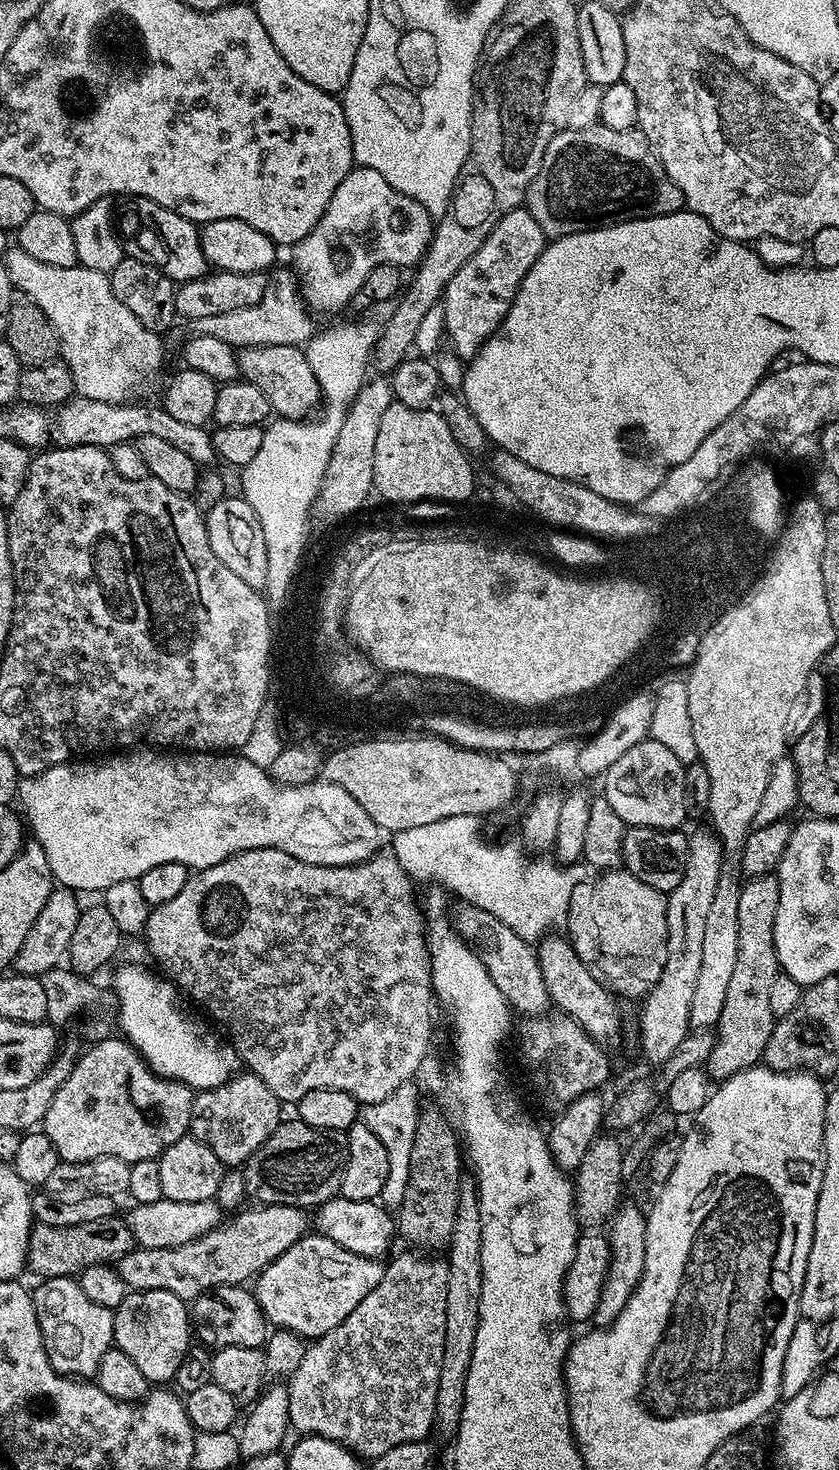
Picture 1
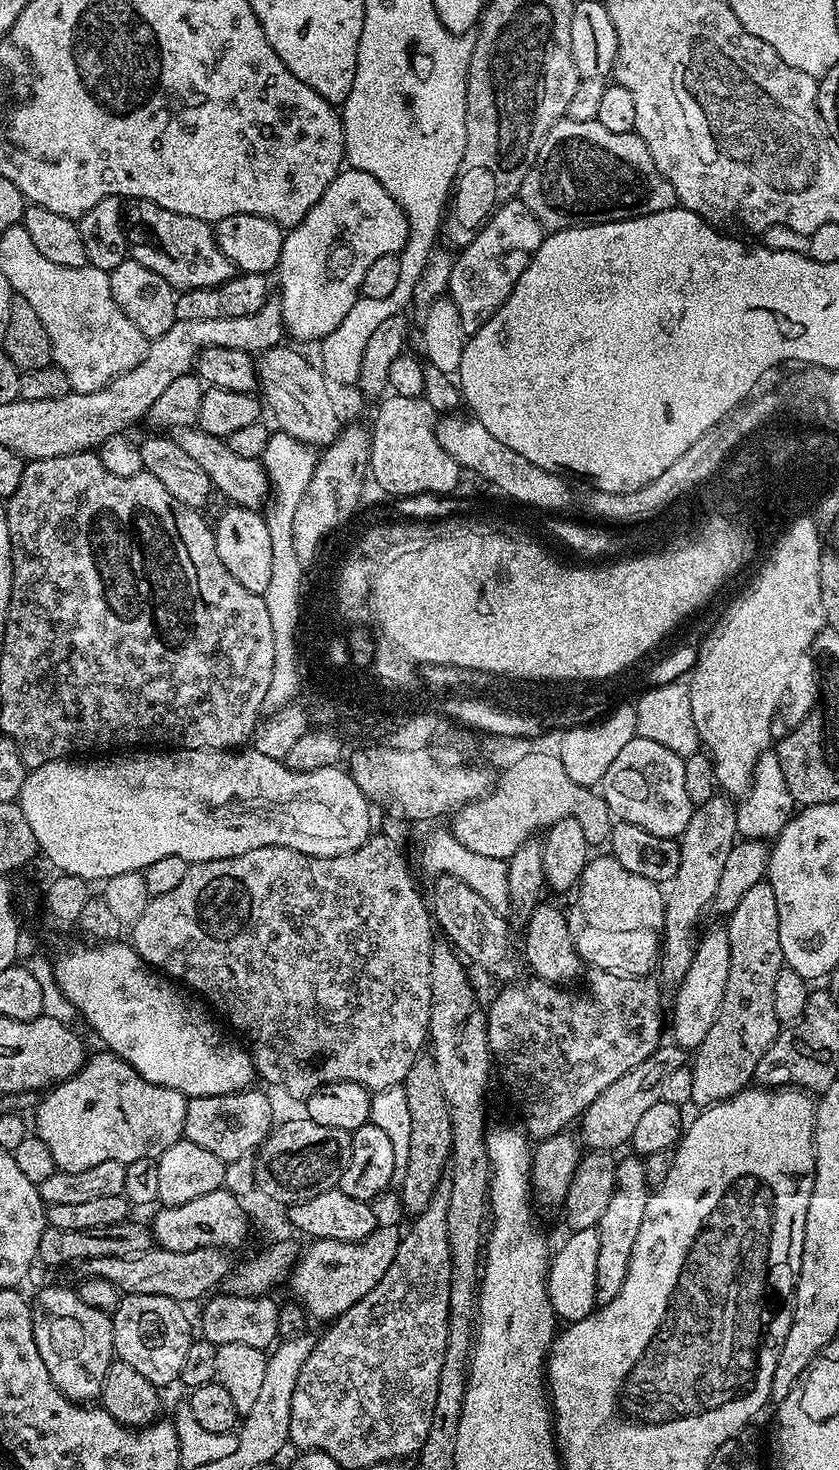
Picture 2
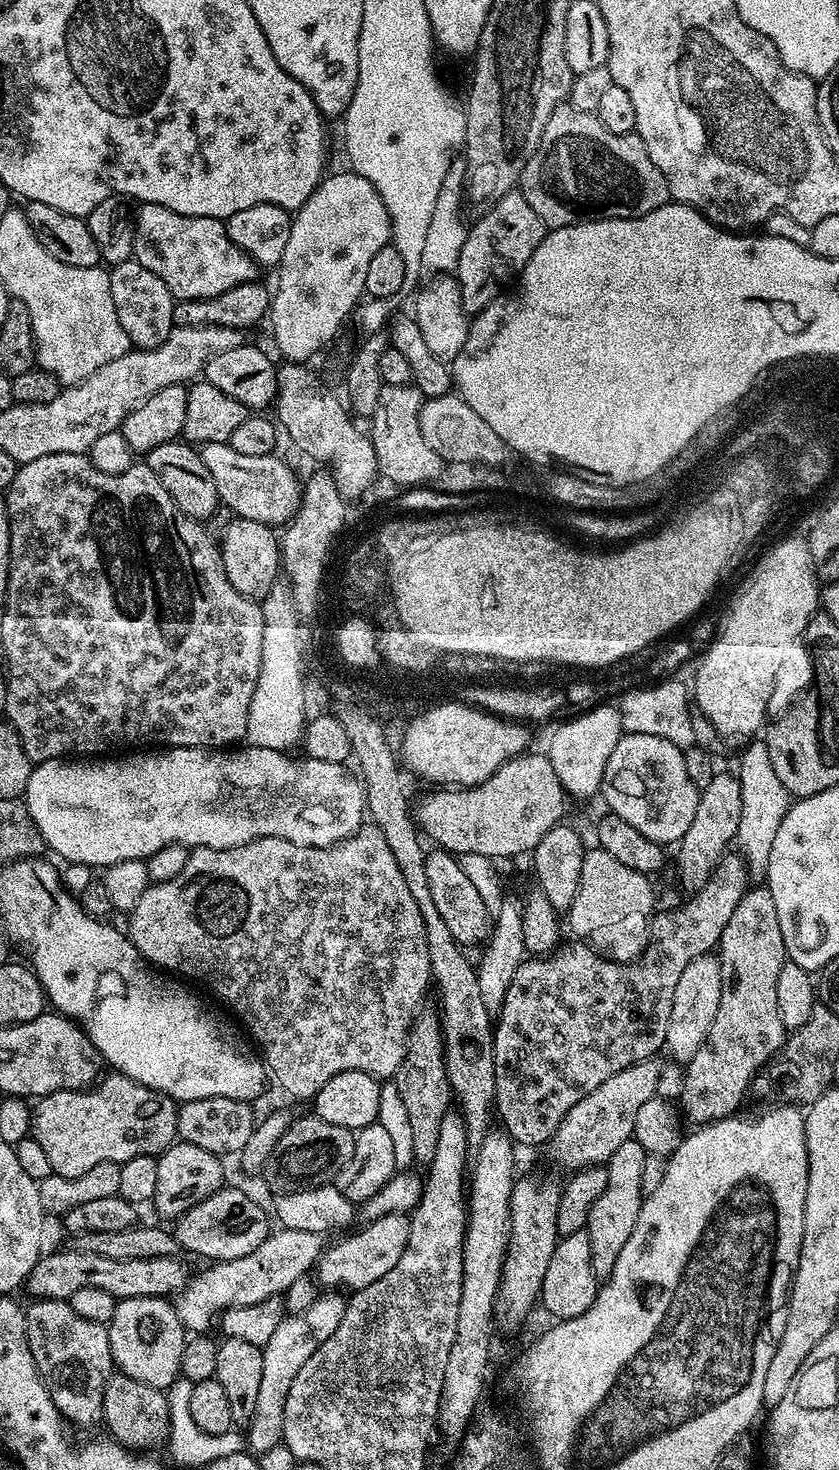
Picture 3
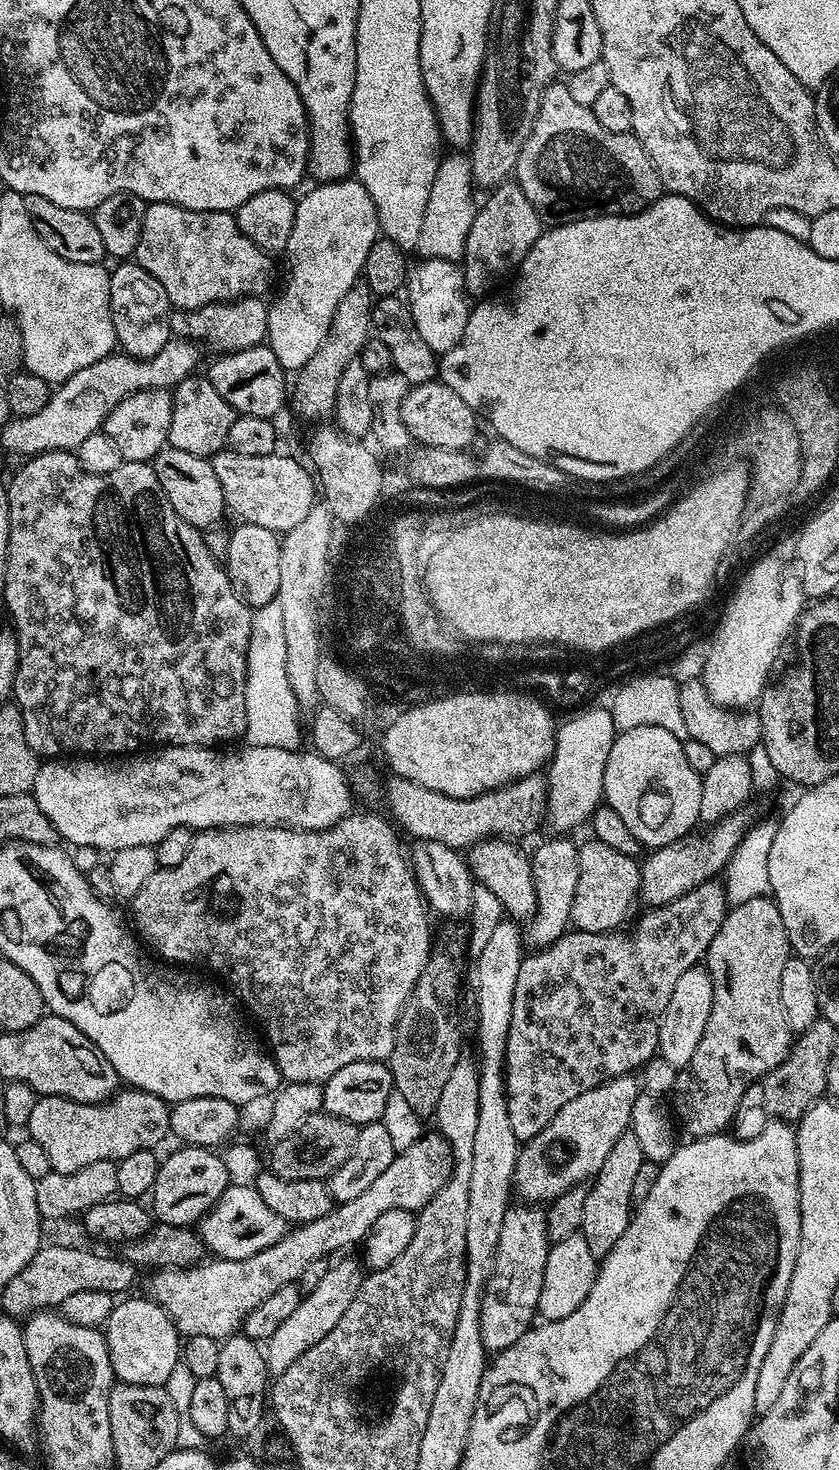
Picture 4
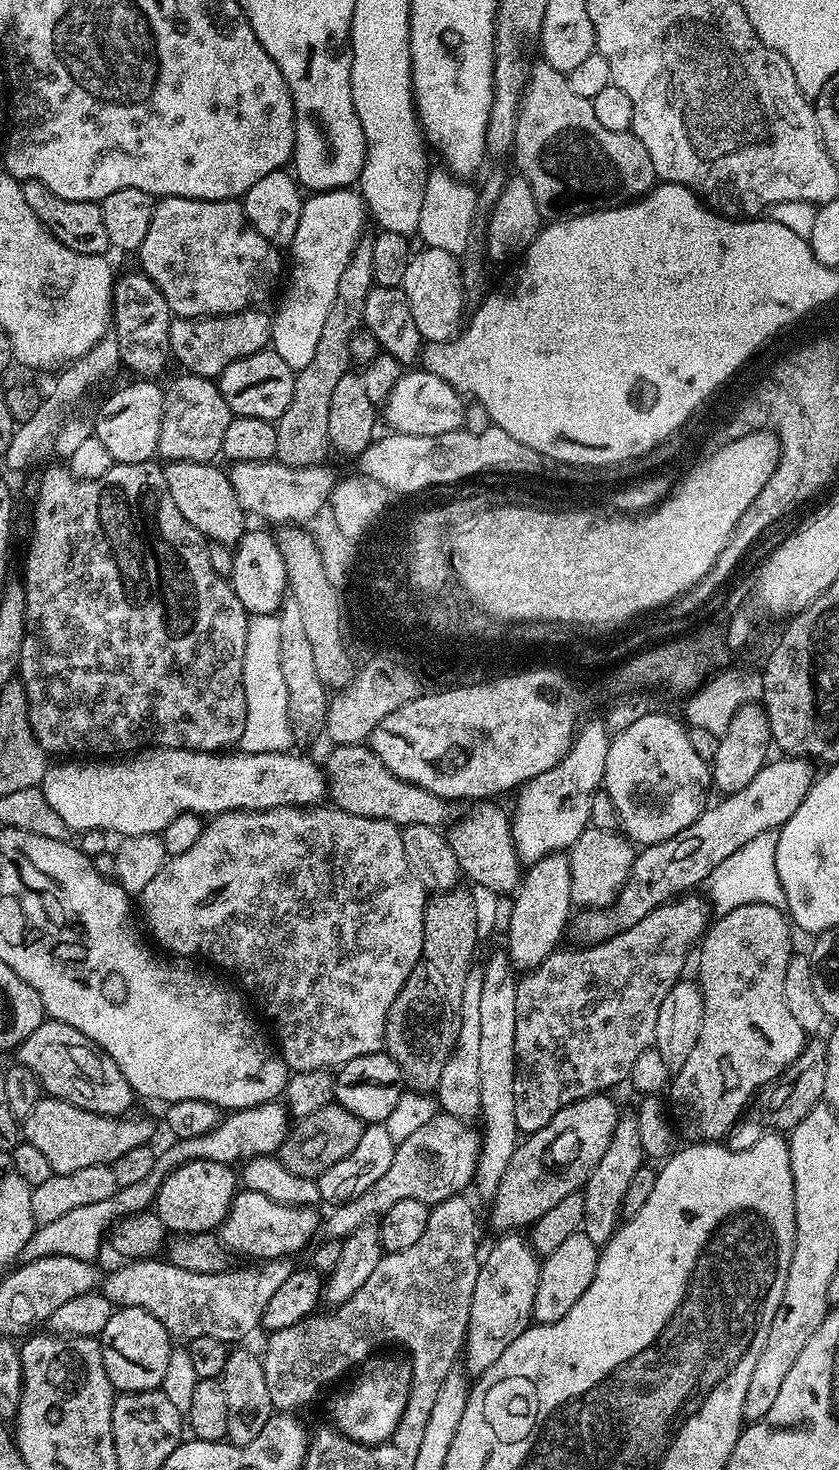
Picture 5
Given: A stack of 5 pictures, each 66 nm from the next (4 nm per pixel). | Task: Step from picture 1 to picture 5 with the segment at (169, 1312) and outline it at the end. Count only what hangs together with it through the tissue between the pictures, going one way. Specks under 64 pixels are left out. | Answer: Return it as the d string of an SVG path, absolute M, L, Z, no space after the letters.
M116 1308L110 1322L106 1322L106 1330L98 1337L102 1350L102 1366L106 1366L106 1378L110 1378L113 1389L121 1392L155 1392L163 1385L166 1378L166 1366L170 1366L170 1354L174 1347L173 1337L169 1336L166 1326L141 1308Z

